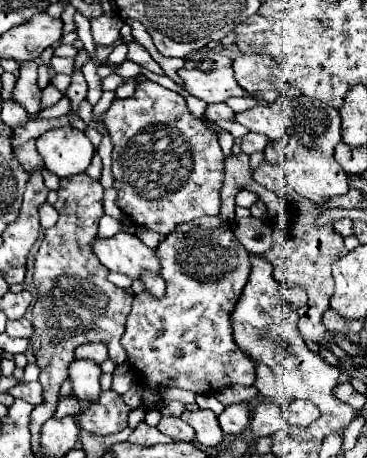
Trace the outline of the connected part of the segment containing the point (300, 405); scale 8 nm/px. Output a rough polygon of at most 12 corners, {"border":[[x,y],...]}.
{"border":[[311,401],[289,403],[291,425],[311,425],[321,413]]}

